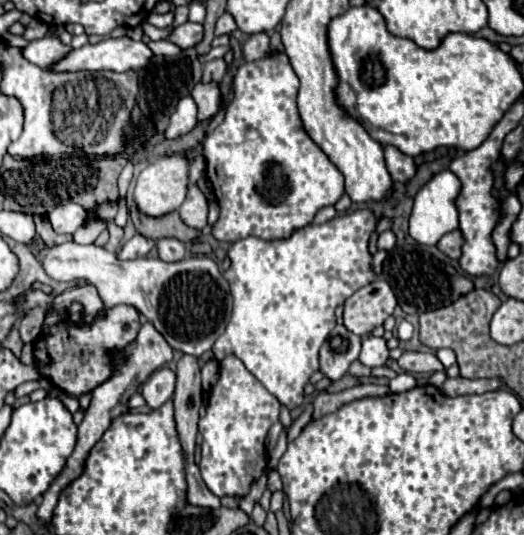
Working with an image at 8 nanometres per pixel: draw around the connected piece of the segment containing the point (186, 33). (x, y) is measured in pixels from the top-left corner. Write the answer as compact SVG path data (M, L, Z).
M190 21L174 27L174 31L168 35L168 41L178 45L180 49L194 47L196 43L200 43L200 39L202 39L202 25L190 23Z

